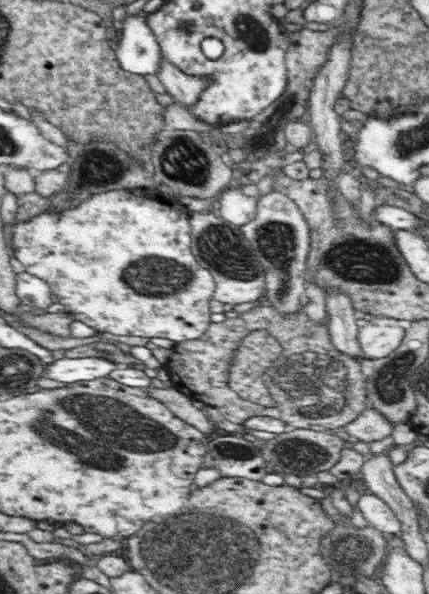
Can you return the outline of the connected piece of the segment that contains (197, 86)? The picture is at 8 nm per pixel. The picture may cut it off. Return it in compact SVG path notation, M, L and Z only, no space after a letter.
M164 57L160 59L158 72L155 75L166 91L186 108L198 101L200 94L204 94L204 86L208 86L208 79L184 74Z

